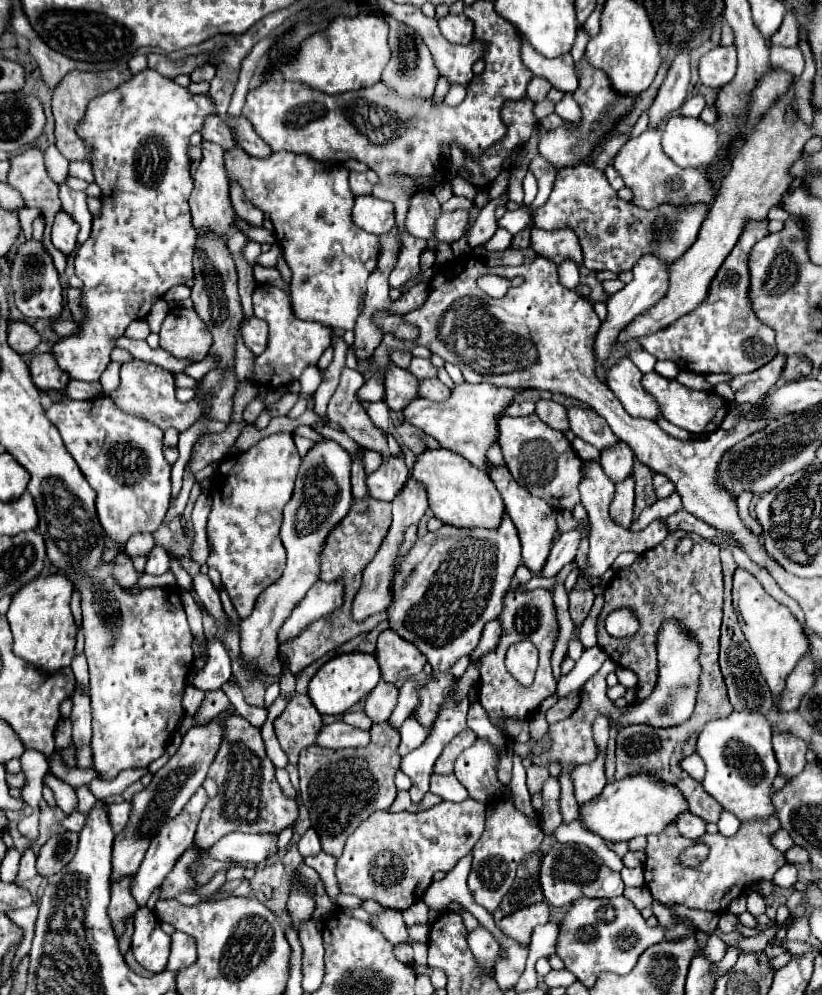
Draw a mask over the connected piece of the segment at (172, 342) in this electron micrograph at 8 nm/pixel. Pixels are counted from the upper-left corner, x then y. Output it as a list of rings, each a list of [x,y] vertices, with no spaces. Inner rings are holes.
[[[186,307],[170,309],[162,323],[160,337],[162,349],[174,357],[188,357],[194,361],[204,359],[212,347],[212,337],[204,321],[194,309]]]

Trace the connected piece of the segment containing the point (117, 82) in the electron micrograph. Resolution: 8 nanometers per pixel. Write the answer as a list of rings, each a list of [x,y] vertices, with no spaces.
[[[118,65],[114,69],[108,71],[98,71],[98,73],[82,73],[82,71],[70,71],[54,89],[52,95],[52,113],[54,113],[54,121],[56,121],[56,147],[58,151],[68,159],[68,161],[86,161],[90,157],[90,149],[84,145],[82,137],[78,137],[76,133],[76,125],[84,119],[86,115],[86,107],[88,103],[98,97],[104,95],[116,87],[120,87],[122,83],[130,81],[132,73],[128,69],[128,65]]]

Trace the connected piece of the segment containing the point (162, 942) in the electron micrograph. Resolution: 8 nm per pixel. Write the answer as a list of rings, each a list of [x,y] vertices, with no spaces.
[[[148,907],[138,909],[134,915],[134,937],[132,937],[132,953],[136,961],[152,971],[162,973],[168,963],[170,953],[170,935],[160,929],[160,921]]]

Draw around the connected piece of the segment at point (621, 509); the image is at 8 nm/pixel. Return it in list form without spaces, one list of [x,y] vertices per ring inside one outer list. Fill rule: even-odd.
[[[634,475],[616,483],[616,493],[610,503],[610,517],[616,525],[630,529],[634,515]]]

